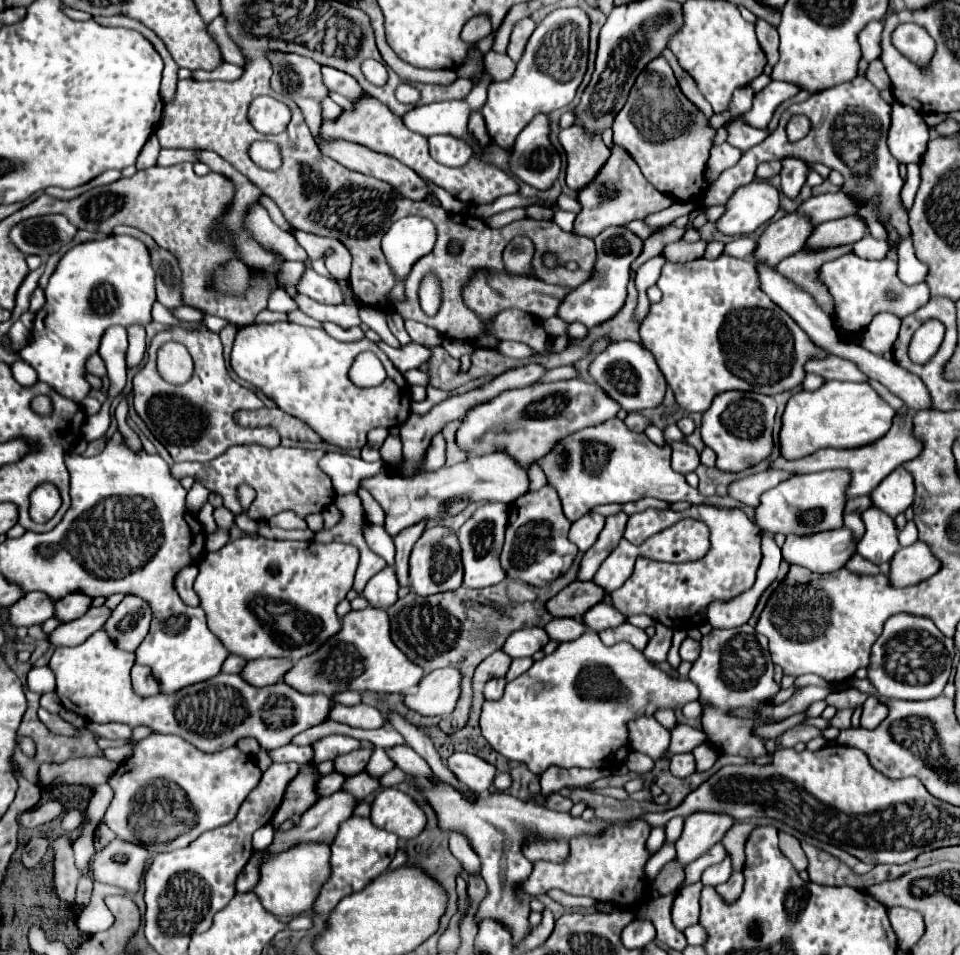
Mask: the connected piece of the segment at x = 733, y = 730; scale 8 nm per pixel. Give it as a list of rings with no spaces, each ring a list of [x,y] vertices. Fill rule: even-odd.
[[[750,624],[730,630],[712,630],[702,638],[700,644],[700,656],[694,662],[688,678],[700,690],[698,702],[702,706],[702,730],[706,732],[708,742],[720,754],[734,754],[744,758],[768,756],[764,738],[756,734],[756,728],[762,724],[776,724],[794,714],[800,714],[812,702],[824,700],[830,694],[826,688],[806,686],[794,692],[786,702],[772,704],[770,698],[780,692],[780,684],[774,680],[774,664],[768,652],[768,640]],[[734,708],[750,708],[758,718],[738,718],[732,714]]]

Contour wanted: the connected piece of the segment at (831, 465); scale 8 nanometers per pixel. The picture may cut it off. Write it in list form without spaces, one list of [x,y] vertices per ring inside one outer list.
[[[910,412],[904,418],[896,418],[890,432],[886,432],[886,436],[882,436],[882,440],[876,440],[874,444],[868,444],[862,448],[852,448],[852,450],[824,448],[824,450],[818,450],[818,452],[804,456],[800,460],[792,460],[792,462],[778,458],[770,464],[770,468],[786,470],[790,474],[808,474],[808,472],[818,472],[818,470],[848,470],[850,484],[846,488],[846,500],[870,494],[894,468],[898,468],[900,464],[904,464],[920,454],[922,444],[912,436],[912,416],[914,416],[914,412]]]

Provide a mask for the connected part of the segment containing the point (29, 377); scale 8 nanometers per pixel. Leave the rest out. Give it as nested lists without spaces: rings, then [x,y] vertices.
[[[16,360],[16,362],[14,362],[10,368],[12,368],[12,374],[14,374],[16,382],[20,382],[20,384],[24,384],[24,386],[34,384],[34,380],[38,380],[36,370],[34,370],[30,364],[22,362],[22,360]]]

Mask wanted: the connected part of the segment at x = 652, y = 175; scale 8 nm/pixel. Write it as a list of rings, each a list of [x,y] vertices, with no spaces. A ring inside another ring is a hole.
[[[662,56],[650,60],[650,66],[640,72],[626,106],[614,118],[612,130],[614,144],[634,158],[646,180],[658,192],[664,192],[676,200],[694,200],[708,188],[704,168],[710,156],[710,128],[698,108],[684,98],[672,68]],[[658,128],[674,128],[676,132],[664,142],[650,142],[650,138],[658,138]]]

